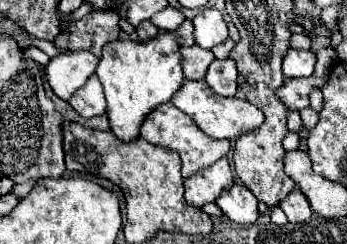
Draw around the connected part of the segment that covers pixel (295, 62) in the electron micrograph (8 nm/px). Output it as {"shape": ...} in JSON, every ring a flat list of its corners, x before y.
{"shape":[[294,50,286,52,282,60,282,74,286,78,300,78,300,76,312,76,316,66,316,54,310,50]]}

